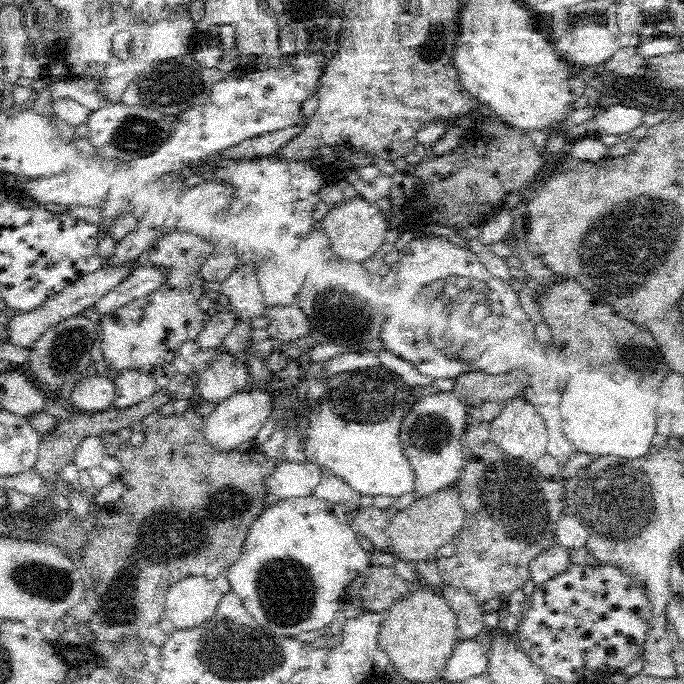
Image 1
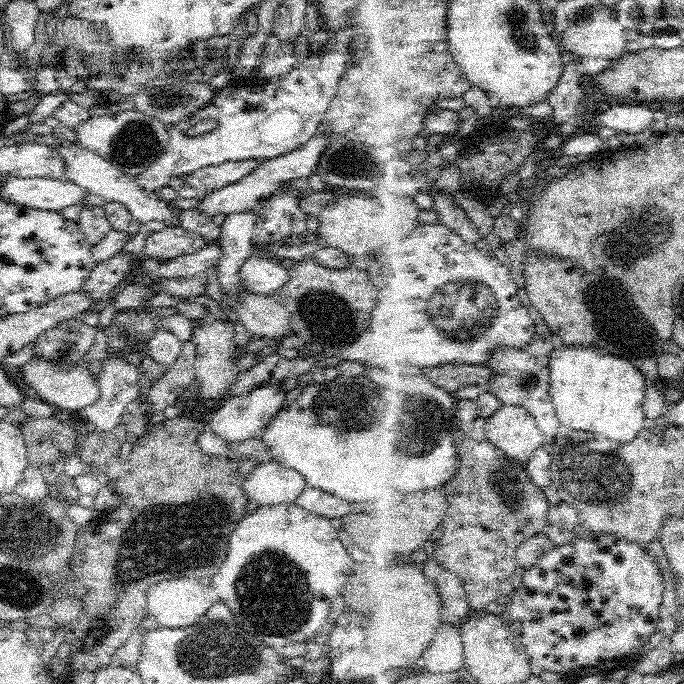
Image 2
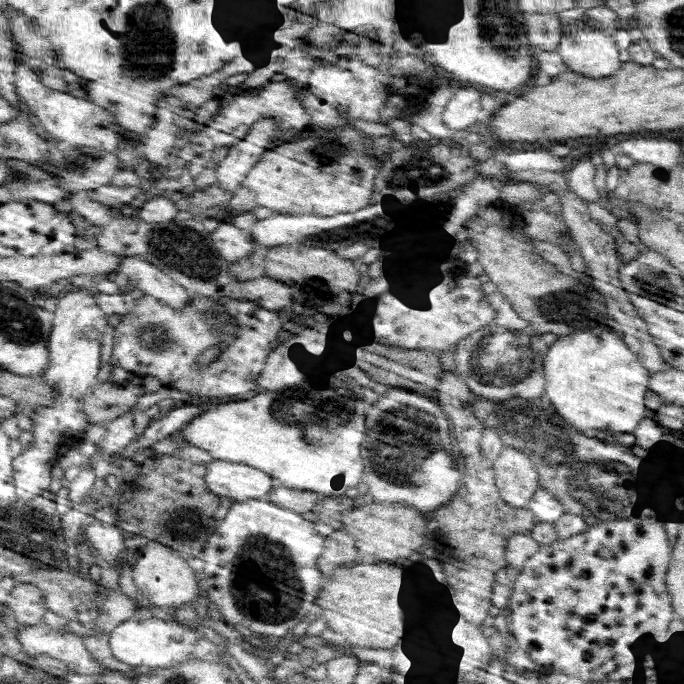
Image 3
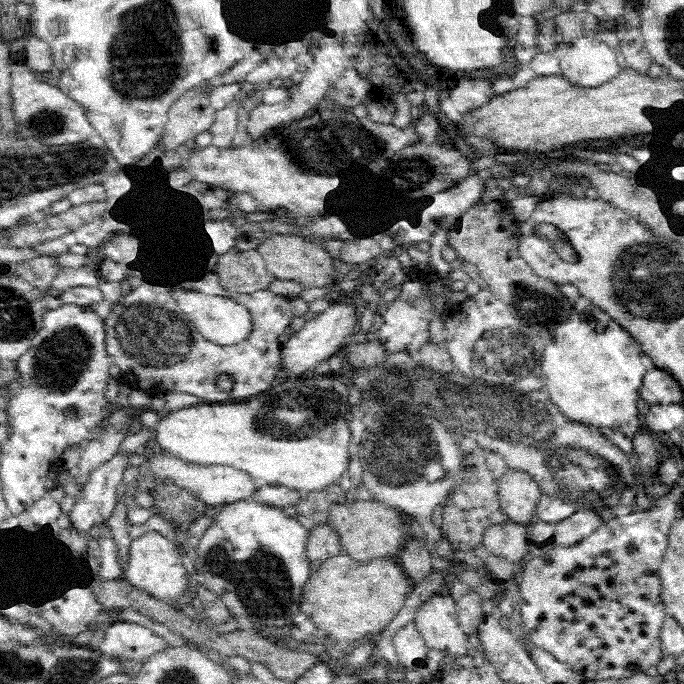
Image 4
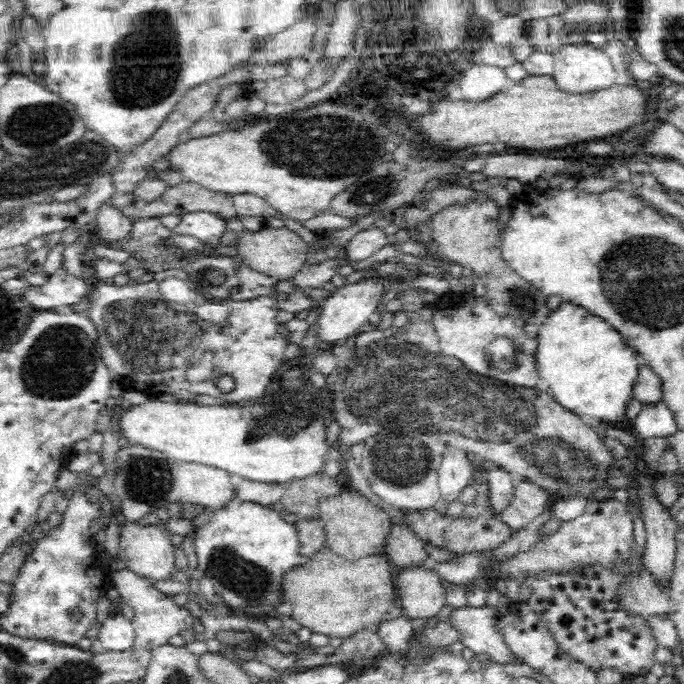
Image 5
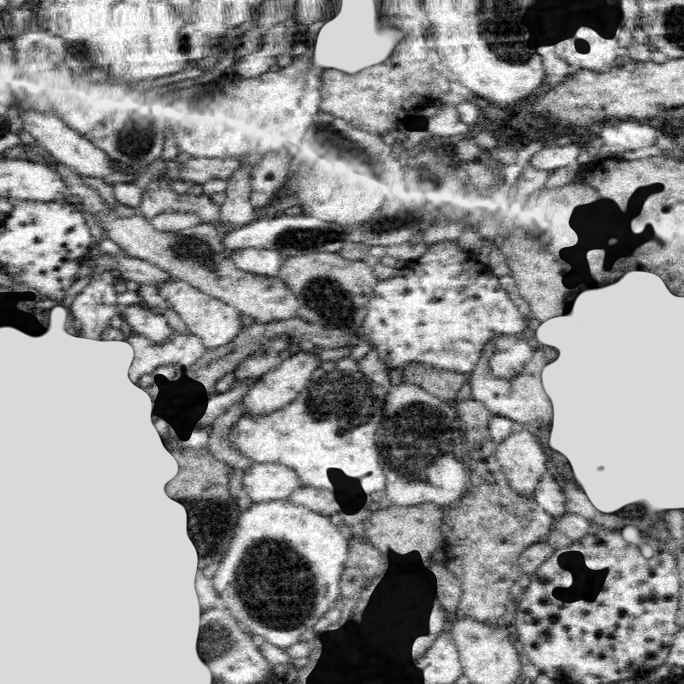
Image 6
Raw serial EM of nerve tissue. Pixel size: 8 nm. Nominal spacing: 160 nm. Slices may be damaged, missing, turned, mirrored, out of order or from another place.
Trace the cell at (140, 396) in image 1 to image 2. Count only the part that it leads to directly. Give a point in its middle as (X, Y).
(118, 382)

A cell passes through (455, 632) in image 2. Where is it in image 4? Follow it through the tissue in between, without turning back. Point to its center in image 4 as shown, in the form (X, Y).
(411, 651)

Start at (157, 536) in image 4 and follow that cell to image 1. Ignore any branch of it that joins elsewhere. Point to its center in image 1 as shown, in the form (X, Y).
(190, 604)

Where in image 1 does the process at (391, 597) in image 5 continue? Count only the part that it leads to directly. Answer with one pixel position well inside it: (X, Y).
(418, 637)

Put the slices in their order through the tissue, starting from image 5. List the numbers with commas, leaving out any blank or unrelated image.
5, 4, 3, 6, 2, 1

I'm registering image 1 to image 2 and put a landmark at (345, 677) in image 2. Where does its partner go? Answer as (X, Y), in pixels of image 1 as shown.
(350, 671)

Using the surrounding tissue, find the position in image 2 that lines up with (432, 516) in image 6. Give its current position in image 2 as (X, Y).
(423, 505)

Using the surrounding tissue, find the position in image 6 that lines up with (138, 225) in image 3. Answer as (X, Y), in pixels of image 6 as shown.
(146, 227)

